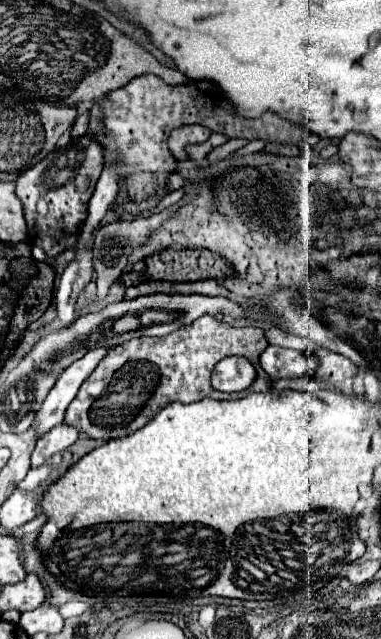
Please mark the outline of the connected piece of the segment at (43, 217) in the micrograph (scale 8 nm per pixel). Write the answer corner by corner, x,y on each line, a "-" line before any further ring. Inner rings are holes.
87,131
79,139
63,149
55,149
49,157
23,171
17,179
17,197
23,203
27,221
27,239
31,245
39,245
49,257
57,257
61,251
71,249
77,243
77,227
89,215
89,199
103,169
103,145
93,131

